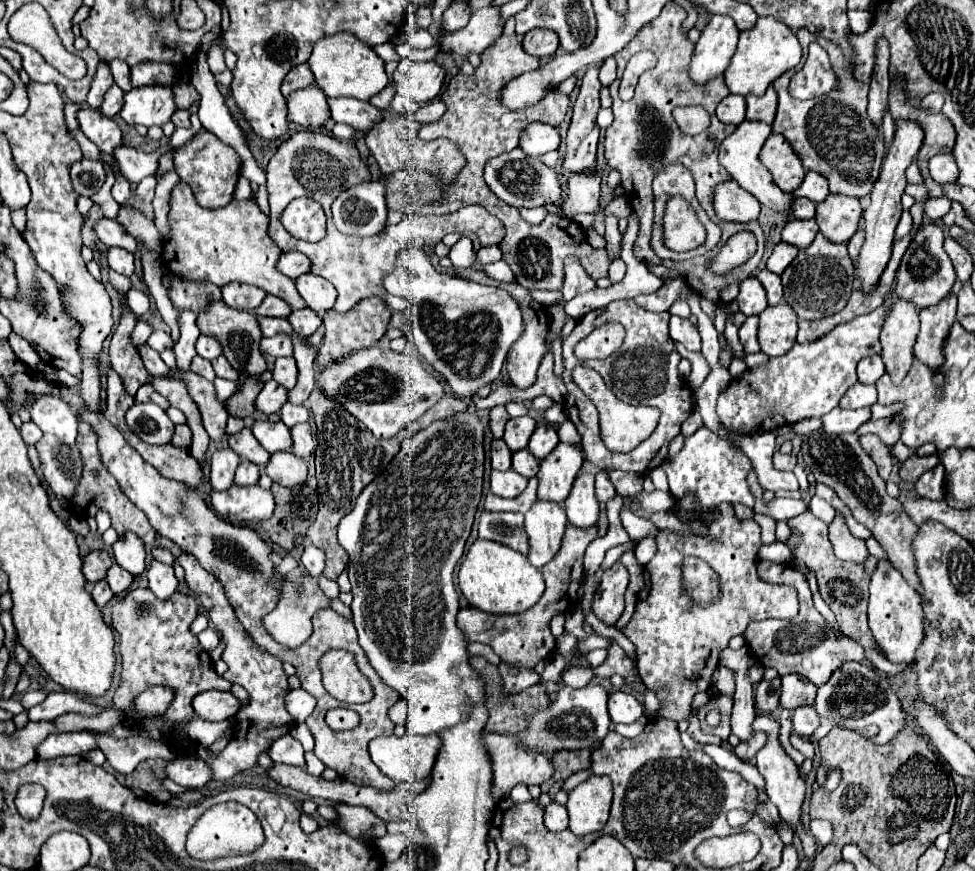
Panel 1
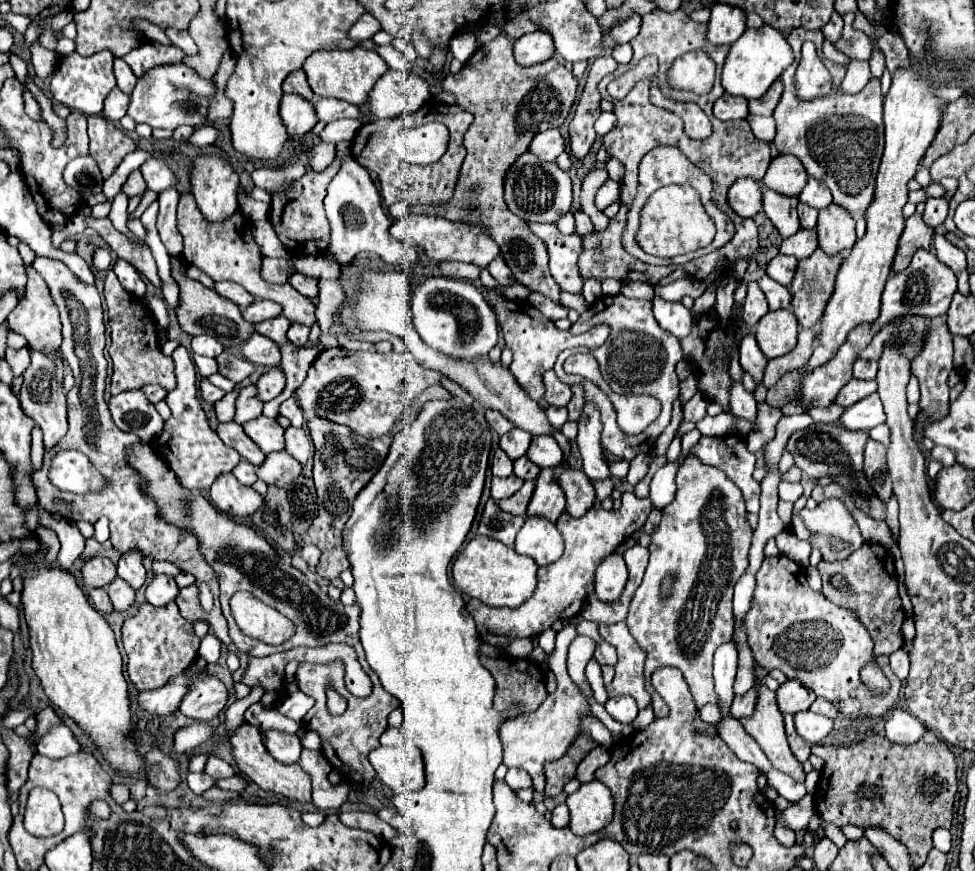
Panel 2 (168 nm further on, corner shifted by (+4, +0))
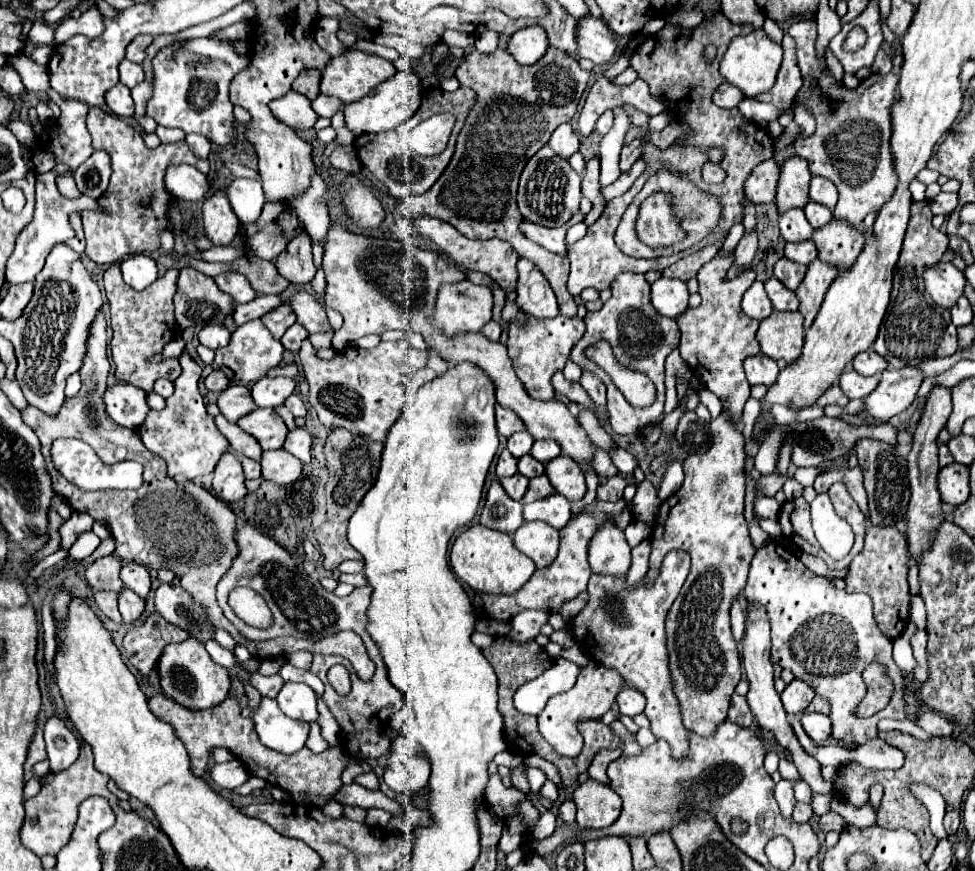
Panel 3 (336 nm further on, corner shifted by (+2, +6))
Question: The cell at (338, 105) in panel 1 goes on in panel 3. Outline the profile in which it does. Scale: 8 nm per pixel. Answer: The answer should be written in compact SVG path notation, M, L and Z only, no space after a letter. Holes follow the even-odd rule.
M319 94L319 96L311 102L311 106L313 106L313 110L315 110L321 118L331 118L331 116L339 110L339 106L343 106L343 102L341 102L341 100L335 100L333 96L323 96L323 94Z

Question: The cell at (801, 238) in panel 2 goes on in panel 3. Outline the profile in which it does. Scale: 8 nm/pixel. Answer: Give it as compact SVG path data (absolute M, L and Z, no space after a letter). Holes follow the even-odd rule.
M811 240L807 242L799 242L799 244L787 244L785 246L785 258L789 258L791 262L797 262L797 264L811 264L815 258L817 258L817 250L815 250L815 244Z

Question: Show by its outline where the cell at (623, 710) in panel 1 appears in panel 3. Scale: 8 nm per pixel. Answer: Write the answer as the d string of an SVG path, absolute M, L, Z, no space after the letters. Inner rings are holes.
M627 686L625 690L619 692L617 704L619 704L619 712L621 714L625 714L625 716L637 716L645 708L645 696L639 690Z

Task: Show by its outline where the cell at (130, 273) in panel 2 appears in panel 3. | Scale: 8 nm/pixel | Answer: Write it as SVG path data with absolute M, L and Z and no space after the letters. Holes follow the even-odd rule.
M147 254L125 258L121 262L121 270L123 270L123 280L135 290L145 290L157 280L157 264Z

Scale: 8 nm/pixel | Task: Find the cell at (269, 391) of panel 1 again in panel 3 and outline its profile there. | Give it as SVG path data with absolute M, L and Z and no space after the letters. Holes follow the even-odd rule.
M241 384L229 386L225 392L221 392L219 398L217 398L217 406L219 406L221 414L229 422L235 422L241 416L245 416L245 414L249 414L251 410L257 408L253 404L253 398L249 394L249 388L247 386L241 386Z

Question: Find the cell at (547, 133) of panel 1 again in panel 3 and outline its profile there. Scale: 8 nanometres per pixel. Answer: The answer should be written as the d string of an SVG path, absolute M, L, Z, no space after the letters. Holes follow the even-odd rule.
M561 124L561 126L553 132L553 136L551 136L551 140L549 140L549 146L551 146L561 158L569 160L569 158L579 150L579 136L573 132L571 124Z

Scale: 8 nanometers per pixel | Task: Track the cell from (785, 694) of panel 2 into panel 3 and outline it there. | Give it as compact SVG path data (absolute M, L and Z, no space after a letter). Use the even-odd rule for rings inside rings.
M793 680L791 684L787 684L785 692L781 694L781 700L789 714L799 714L801 710L807 708L807 704L813 700L813 696L815 696L815 692L809 684L805 684L801 680Z

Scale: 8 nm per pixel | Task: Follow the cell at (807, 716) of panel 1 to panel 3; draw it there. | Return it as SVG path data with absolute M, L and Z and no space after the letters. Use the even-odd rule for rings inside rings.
M803 714L801 724L807 736L817 744L825 744L831 738L831 720L825 714Z

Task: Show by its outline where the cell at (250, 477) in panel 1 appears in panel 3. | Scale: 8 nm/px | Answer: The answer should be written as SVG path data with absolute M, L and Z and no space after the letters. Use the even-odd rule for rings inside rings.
M241 456L241 462L243 462L245 478L261 478L261 466L259 466L259 462L249 460L249 458L245 458L245 456Z

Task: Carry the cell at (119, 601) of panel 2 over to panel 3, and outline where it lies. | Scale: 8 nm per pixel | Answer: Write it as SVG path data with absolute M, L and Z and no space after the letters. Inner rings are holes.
M127 588L119 594L119 612L123 616L125 624L135 622L145 610L145 600L139 598L135 592L129 592Z

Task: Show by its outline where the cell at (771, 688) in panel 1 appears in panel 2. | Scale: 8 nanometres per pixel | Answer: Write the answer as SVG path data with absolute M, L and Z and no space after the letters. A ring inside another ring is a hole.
M757 686L751 688L743 696L735 696L733 706L731 706L731 714L735 718L749 718L753 714L753 710L755 710L755 702L757 702Z

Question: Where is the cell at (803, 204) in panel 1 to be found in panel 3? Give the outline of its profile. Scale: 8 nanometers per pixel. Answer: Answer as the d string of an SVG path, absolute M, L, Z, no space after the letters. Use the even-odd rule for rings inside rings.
M809 202L805 206L805 214L807 214L807 220L813 228L823 228L833 220L833 212L829 208L817 204L817 202Z

